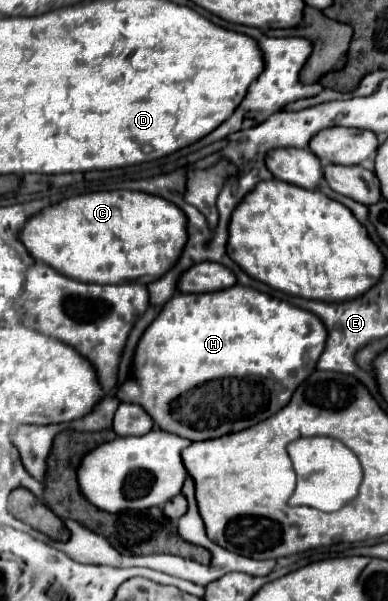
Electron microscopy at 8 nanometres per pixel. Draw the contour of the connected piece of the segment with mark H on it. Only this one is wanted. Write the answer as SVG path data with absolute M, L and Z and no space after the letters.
M235 284L235 286L231 286L227 290L219 290L215 294L181 294L181 292L177 292L175 298L171 298L171 302L167 302L167 306L163 306L163 310L159 312L155 322L151 322L147 326L147 330L143 332L143 336L135 348L135 356L133 356L133 378L127 380L125 384L121 384L117 396L121 402L131 402L131 404L143 406L143 410L147 410L147 414L153 418L153 422L161 430L179 434L181 438L187 438L187 440L219 438L219 436L233 434L233 432L245 430L249 426L255 426L257 422L263 422L263 420L271 418L275 412L279 412L291 400L295 388L315 370L315 362L319 360L319 354L323 352L325 340L327 340L327 330L325 330L323 322L319 318L315 318L315 314L301 310L297 306L291 306L289 302L277 300L255 288Z

